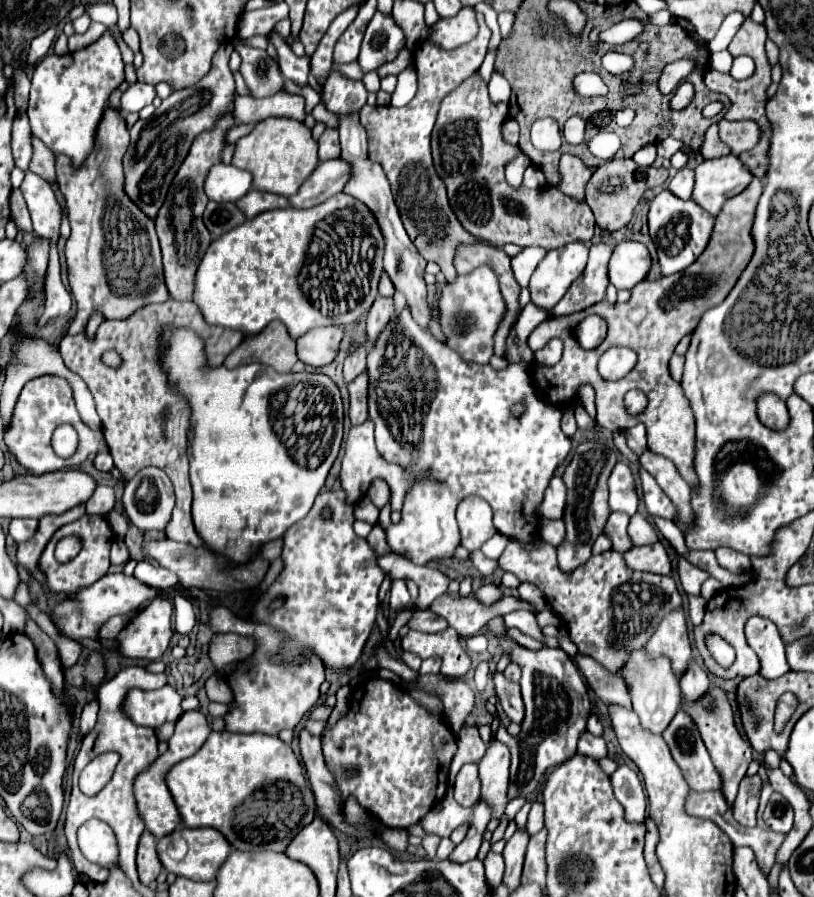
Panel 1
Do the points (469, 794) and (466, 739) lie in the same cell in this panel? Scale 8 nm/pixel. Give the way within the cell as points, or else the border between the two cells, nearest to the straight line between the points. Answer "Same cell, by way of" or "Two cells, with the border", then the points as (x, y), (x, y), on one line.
Two cells, with the border (453, 786), (454, 782), (456, 782), (456, 776), (458, 775), (458, 772), (462, 769), (462, 766), (464, 766), (464, 764), (477, 763)

